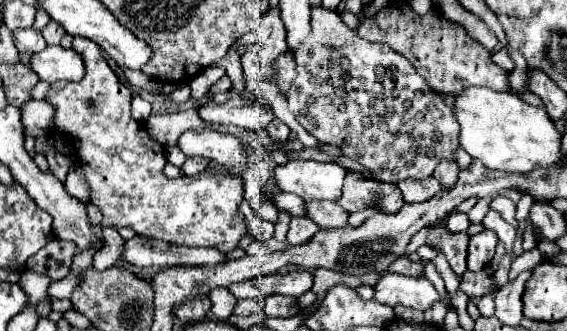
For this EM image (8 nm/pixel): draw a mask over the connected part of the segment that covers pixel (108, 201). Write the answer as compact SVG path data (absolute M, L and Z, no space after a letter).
M74 36L72 48L84 58L86 76L80 82L54 82L50 92L46 94L46 100L56 108L56 132L70 136L76 144L78 164L82 166L86 180L90 182L94 192L92 204L96 204L104 212L102 226L130 226L138 236L164 240L176 246L210 246L222 250L224 254L236 250L240 238L250 234L246 218L240 212L240 202L244 200L244 180L238 174L218 170L206 170L198 176L168 178L162 172L166 162L162 156L162 144L152 140L146 132L146 126L132 118L132 92L116 78L104 56L100 54L100 48L92 40L86 40L82 36Z

